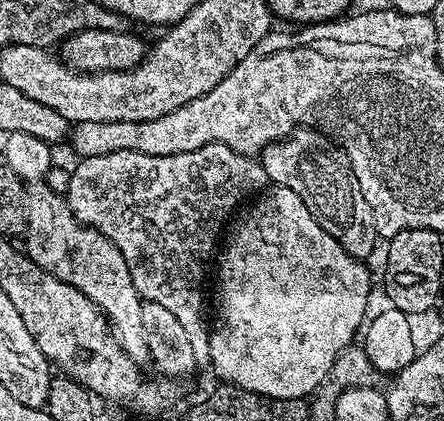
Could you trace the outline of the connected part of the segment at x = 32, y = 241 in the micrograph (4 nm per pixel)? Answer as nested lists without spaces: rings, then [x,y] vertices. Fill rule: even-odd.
[[[36,180],[27,187],[26,233],[23,245],[29,258],[55,278],[82,292],[108,319],[110,333],[116,343],[140,364],[148,358],[146,332],[142,328],[144,302],[137,294],[122,252],[95,228],[85,228],[68,207],[63,193],[55,194],[43,181]]]

